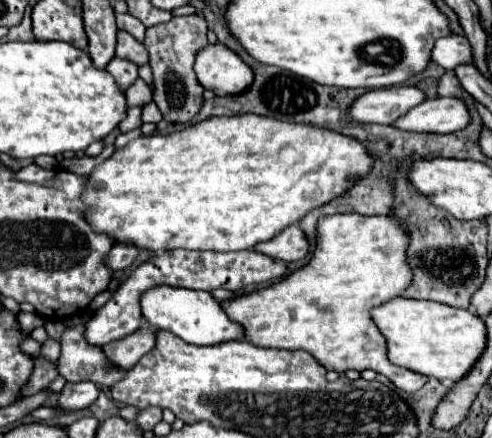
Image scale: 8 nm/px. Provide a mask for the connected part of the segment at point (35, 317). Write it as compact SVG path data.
M21 312L21 314L19 314L19 320L21 320L21 326L25 326L27 332L31 332L33 328L45 324L45 318L43 318L41 314L37 314L37 312L33 312L33 314L25 314L25 312Z

